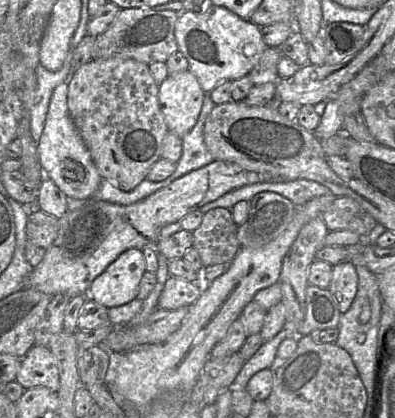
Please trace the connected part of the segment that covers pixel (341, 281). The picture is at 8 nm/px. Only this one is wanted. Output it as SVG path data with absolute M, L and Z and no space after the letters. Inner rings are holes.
M345 260L333 266L328 290L334 296L341 314L346 313L358 290L358 274L355 265Z

